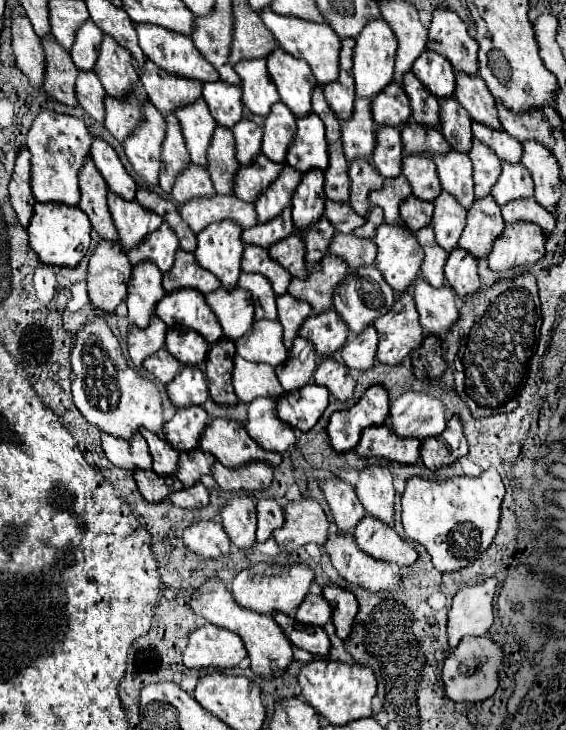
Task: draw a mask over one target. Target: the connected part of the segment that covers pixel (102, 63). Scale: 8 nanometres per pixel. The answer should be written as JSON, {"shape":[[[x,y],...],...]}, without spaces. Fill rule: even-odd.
{"shape":[[[106,34],[98,50],[94,72],[100,78],[104,90],[114,98],[128,96],[132,92],[134,80],[138,78],[132,66],[132,54],[126,52],[126,48],[118,46],[116,40]]]}

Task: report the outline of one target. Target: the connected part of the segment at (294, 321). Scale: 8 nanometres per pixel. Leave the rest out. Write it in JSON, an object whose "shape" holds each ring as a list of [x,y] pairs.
{"shape":[[[290,294],[278,296],[276,306],[278,306],[278,322],[284,328],[284,346],[290,348],[294,338],[298,336],[298,330],[300,330],[302,322],[310,316],[312,308],[304,300],[298,300]]]}

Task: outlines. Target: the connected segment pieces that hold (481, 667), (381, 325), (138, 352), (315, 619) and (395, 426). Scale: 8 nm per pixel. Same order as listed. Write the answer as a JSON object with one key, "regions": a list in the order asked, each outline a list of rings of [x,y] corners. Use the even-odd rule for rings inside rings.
{"regions":[[[[484,636],[462,638],[458,648],[452,650],[450,656],[444,660],[442,680],[444,680],[446,696],[454,702],[480,702],[490,698],[498,688],[498,670],[502,662],[504,662],[504,652],[490,638]]],[[[410,292],[398,294],[394,308],[374,320],[378,332],[378,358],[384,364],[400,364],[416,348],[420,348],[424,334],[418,324],[418,312]]],[[[152,316],[152,322],[148,328],[138,328],[132,326],[128,334],[128,352],[130,358],[136,366],[142,366],[142,362],[158,352],[164,346],[164,336],[166,336],[166,324],[158,320],[158,316]]],[[[308,594],[296,612],[296,620],[310,626],[324,626],[326,620],[330,620],[330,616],[332,616],[330,604],[324,600],[324,596],[318,594]]],[[[404,392],[390,406],[390,428],[400,438],[438,436],[446,428],[446,406],[424,392]]]]}

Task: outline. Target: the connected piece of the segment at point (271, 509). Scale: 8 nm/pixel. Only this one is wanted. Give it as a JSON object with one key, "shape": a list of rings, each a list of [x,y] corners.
{"shape":[[[258,500],[258,532],[256,540],[262,544],[284,522],[284,510],[276,500]]]}

